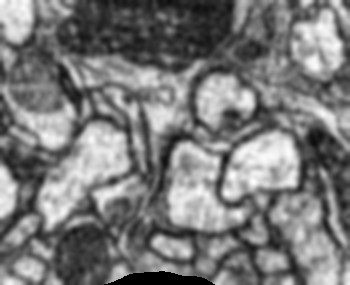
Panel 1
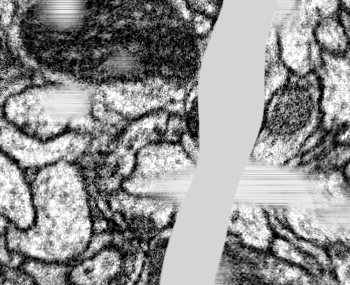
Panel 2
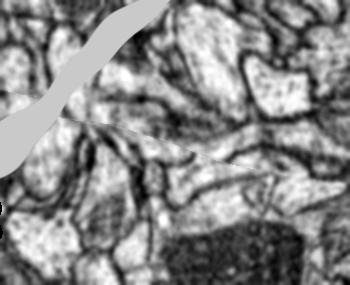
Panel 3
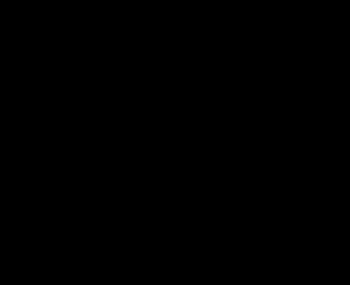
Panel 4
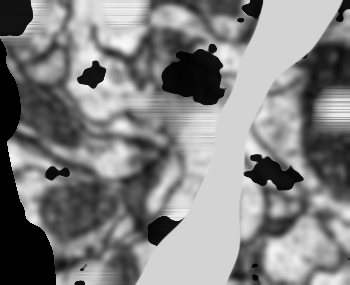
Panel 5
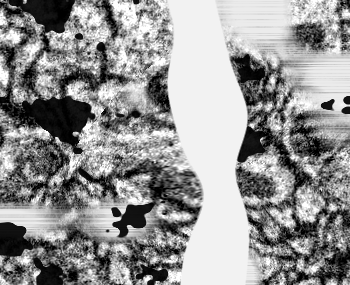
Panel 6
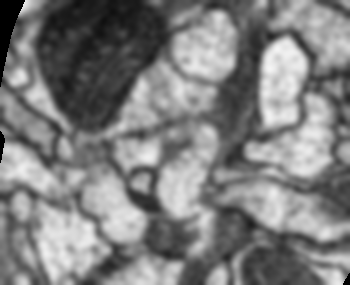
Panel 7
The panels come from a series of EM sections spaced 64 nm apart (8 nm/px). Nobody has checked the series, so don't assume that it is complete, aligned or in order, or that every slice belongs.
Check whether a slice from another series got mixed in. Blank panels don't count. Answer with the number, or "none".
6

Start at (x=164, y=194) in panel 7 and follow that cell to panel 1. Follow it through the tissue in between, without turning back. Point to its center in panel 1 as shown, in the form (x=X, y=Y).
(x=100, y=153)

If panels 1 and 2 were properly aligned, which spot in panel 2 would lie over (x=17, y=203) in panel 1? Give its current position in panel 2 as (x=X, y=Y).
(x=297, y=235)

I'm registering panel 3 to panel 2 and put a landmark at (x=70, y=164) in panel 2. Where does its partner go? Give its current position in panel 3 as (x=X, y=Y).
(x=221, y=130)

